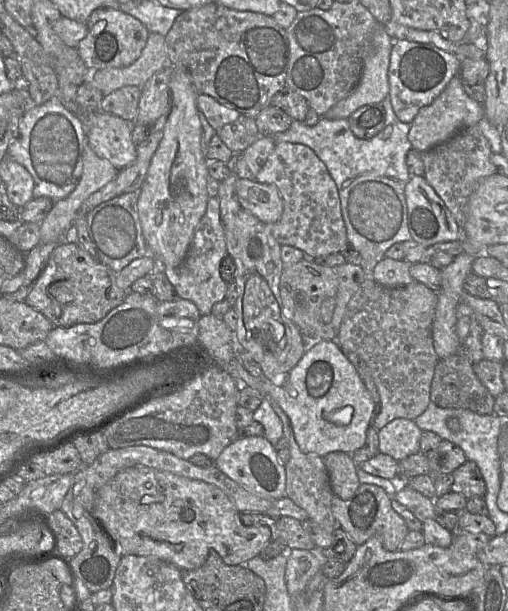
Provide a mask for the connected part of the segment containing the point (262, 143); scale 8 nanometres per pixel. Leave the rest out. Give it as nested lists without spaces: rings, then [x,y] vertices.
[[[259,136],[241,153],[235,153],[228,166],[239,178],[255,180],[258,172],[273,152],[276,142],[271,136]]]

